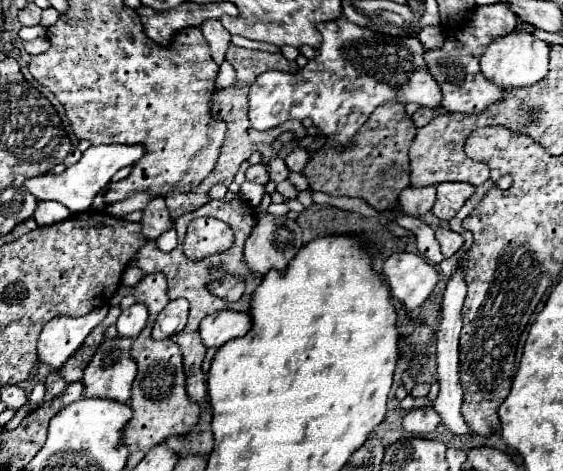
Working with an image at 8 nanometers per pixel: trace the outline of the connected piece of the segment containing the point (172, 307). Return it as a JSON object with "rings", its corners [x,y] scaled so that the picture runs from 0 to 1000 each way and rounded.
{"rings":[[[309,635],[298,643],[295,656],[284,660],[274,694],[270,694],[270,720],[295,720],[313,711],[327,699],[334,682],[334,643],[330,635]]]}

